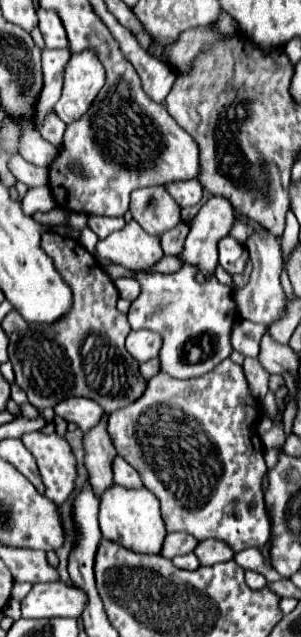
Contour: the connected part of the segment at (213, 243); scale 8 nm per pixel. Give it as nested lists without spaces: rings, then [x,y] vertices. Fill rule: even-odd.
[[[211,196],[191,220],[191,232],[185,240],[181,260],[199,268],[197,278],[205,280],[217,266],[217,242],[229,234],[237,214],[229,200],[223,196]]]

